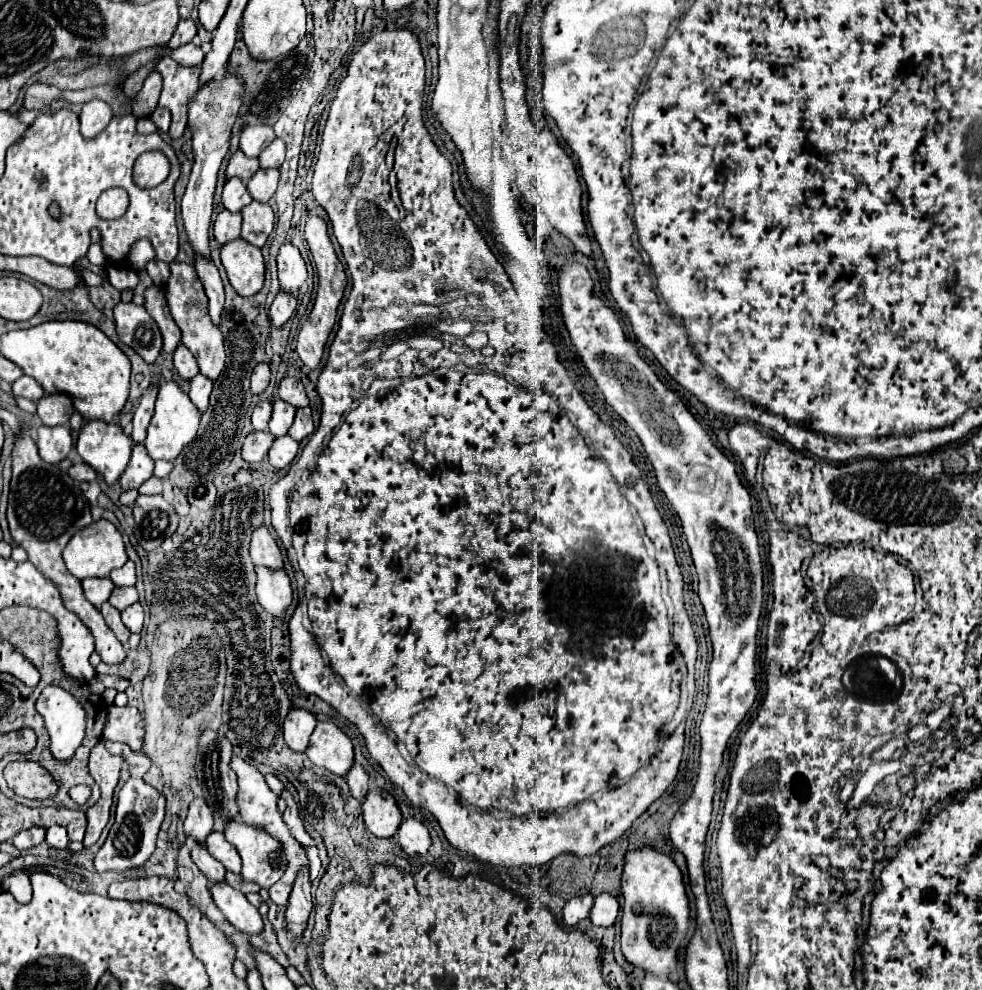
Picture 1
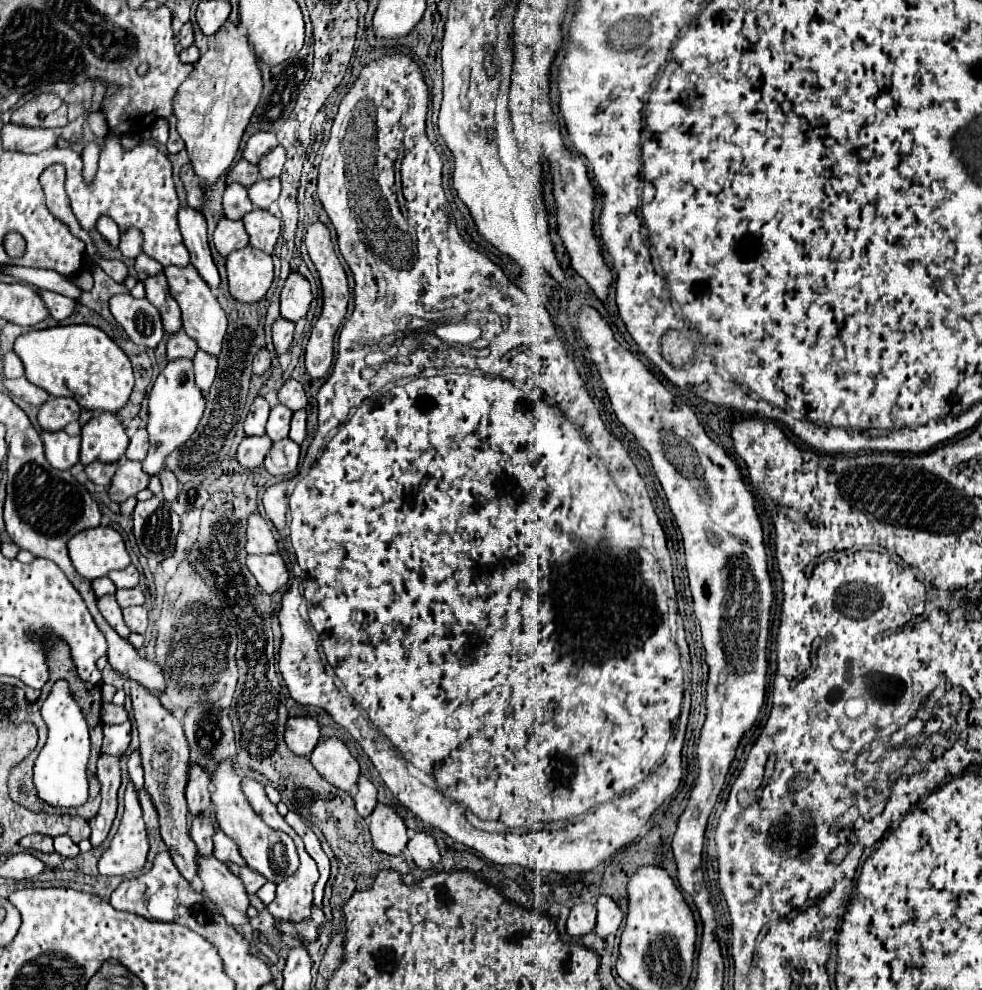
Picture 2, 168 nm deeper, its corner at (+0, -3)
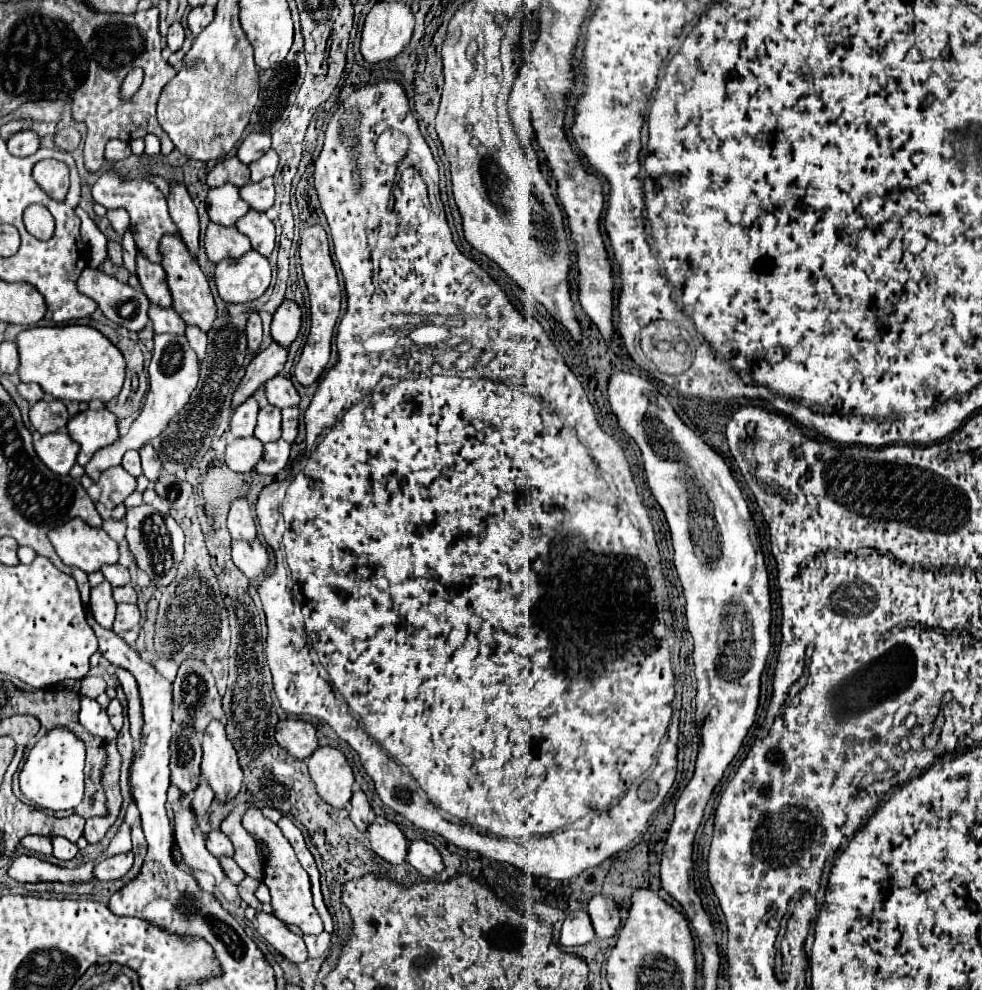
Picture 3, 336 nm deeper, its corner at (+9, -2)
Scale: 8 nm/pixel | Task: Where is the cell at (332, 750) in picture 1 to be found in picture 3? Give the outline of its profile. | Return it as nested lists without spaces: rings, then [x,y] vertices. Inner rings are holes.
[[[322,746],[306,760],[306,764],[320,798],[334,808],[344,808],[352,798],[354,784],[352,770],[344,754],[336,748]]]

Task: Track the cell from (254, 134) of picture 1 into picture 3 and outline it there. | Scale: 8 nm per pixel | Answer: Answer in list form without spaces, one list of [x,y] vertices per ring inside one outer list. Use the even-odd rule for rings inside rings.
[[[252,132],[252,134],[246,136],[242,146],[238,148],[238,158],[244,164],[250,164],[250,162],[254,162],[258,156],[262,156],[268,150],[270,150],[270,136],[260,134],[260,132]]]

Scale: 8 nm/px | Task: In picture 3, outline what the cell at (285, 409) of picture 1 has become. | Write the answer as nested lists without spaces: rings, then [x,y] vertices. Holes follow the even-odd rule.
[[[266,406],[258,412],[258,424],[254,430],[254,436],[266,444],[280,438],[280,410],[274,406]]]

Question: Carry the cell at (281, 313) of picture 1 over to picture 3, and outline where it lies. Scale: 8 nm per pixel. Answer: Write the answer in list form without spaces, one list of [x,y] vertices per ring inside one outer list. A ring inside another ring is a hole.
[[[272,342],[266,350],[262,350],[260,354],[256,354],[250,360],[250,364],[246,366],[246,374],[240,380],[238,388],[234,390],[232,410],[236,410],[242,402],[246,402],[246,398],[250,398],[270,378],[278,376],[280,370],[284,368],[286,356],[288,356],[288,352],[282,346],[278,346],[276,342]]]

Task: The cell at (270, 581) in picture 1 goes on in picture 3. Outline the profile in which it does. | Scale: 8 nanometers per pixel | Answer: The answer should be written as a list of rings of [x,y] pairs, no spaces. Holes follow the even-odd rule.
[[[258,538],[250,542],[232,540],[232,560],[250,580],[262,576],[270,562],[268,550]]]

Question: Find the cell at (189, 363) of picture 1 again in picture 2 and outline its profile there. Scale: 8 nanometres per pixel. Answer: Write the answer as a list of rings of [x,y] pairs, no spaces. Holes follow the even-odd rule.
[[[183,329],[167,339],[167,359],[193,359],[195,353],[197,345],[193,339],[187,339]]]

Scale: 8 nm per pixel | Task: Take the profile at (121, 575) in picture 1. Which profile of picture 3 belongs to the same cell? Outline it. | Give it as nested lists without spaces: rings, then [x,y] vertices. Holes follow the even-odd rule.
[[[106,564],[100,570],[112,586],[126,586],[130,582],[130,572],[120,564]]]

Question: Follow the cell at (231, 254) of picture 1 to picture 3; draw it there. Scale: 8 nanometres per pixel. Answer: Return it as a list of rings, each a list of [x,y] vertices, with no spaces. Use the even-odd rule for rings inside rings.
[[[256,250],[240,256],[240,258],[226,258],[222,260],[218,266],[216,266],[216,288],[218,288],[218,294],[224,302],[230,302],[230,304],[240,304],[240,302],[250,302],[250,300],[256,300],[260,298],[266,288],[270,286],[270,264],[268,260],[258,254]]]

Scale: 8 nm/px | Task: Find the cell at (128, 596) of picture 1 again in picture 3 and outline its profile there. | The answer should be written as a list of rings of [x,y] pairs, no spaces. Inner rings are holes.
[[[130,584],[122,586],[122,588],[114,588],[114,600],[120,604],[120,602],[136,602],[136,592]]]

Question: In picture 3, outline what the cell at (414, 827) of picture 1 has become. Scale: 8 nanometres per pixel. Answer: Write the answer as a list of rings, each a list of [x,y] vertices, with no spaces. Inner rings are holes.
[[[414,840],[408,848],[408,862],[426,878],[434,878],[444,870],[440,852],[426,840]]]

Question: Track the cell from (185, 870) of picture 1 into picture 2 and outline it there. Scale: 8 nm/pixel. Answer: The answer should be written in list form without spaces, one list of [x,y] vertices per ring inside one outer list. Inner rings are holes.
[[[131,685],[129,697],[133,701],[133,713],[135,713],[135,721],[139,729],[139,739],[141,739],[139,751],[141,751],[143,769],[145,769],[145,789],[149,791],[159,811],[163,843],[167,845],[169,855],[175,867],[179,869],[179,873],[189,883],[195,883],[197,881],[197,859],[195,859],[197,847],[187,833],[187,799],[185,799],[187,771],[191,771],[191,759],[189,759],[189,745],[183,735],[183,725],[143,685]]]

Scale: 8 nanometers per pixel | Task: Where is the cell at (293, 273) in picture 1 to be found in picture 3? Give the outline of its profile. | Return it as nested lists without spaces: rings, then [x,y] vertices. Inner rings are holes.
[[[284,300],[272,320],[272,338],[276,344],[290,348],[300,330],[300,306],[292,300]]]

